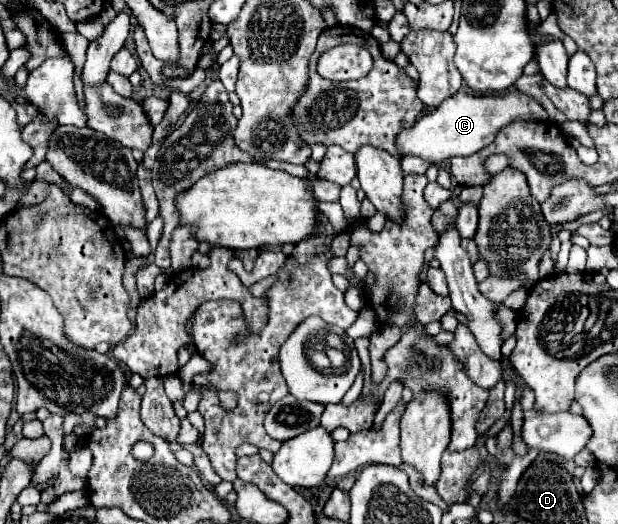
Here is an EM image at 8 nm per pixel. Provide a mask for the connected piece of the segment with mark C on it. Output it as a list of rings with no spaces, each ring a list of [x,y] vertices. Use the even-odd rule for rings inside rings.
[[[509,91],[505,95],[471,95],[471,93],[455,93],[447,97],[439,107],[423,115],[411,129],[403,129],[397,137],[397,149],[401,157],[419,157],[427,163],[441,163],[451,157],[467,157],[489,145],[497,131],[511,121],[545,121],[545,109],[529,95],[521,91]]]

